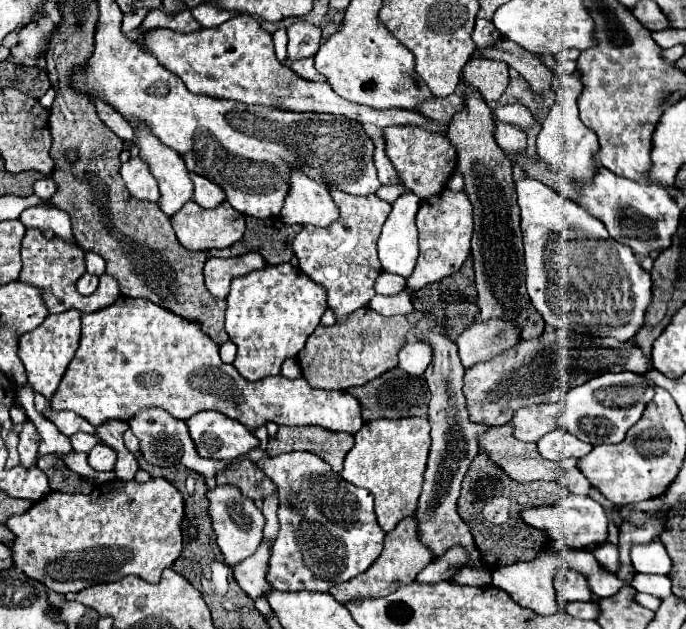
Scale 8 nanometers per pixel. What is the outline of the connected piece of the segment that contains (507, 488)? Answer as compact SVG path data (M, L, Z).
M479 453L463 479L459 515L469 525L475 545L483 553L483 559L487 559L487 565L503 567L517 561L531 561L541 553L541 549L547 549L545 545L551 545L551 539L545 531L535 529L521 519L521 511L541 505L553 505L567 495L569 491L555 481L517 483L509 479L505 471L497 467L485 453Z

